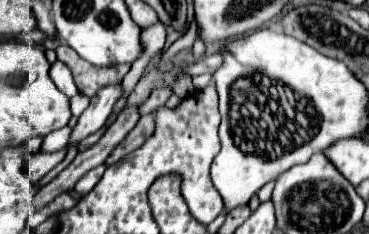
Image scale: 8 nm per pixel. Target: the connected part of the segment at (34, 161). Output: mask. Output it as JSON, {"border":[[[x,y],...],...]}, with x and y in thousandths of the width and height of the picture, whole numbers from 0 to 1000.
{"border":[[[176,641],[138,650],[138,658],[122,658],[122,650],[73,658],[73,667],[68,667],[68,726],[73,726],[84,778],[111,769],[111,761],[117,761],[144,709],[154,709],[171,675],[176,675]]]}

